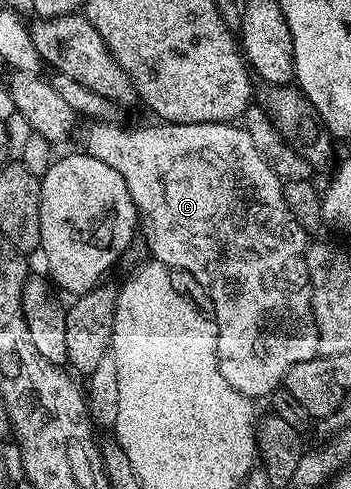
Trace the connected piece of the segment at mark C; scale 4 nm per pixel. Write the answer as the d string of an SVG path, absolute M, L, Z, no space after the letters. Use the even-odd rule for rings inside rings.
M222 121L189 125L155 124L148 125L145 129L119 129L120 125L116 123L93 124L92 138L86 145L87 152L91 153L94 159L102 159L106 167L114 167L114 171L118 171L118 175L126 179L126 187L130 191L130 199L136 204L139 220L143 228L144 225L148 228L148 249L152 252L149 254L168 266L169 270L181 269L182 272L189 273L208 292L208 297L212 300L211 316L216 327L216 358L222 371L222 379L226 379L226 383L230 383L230 387L237 389L243 397L267 398L283 386L284 377L296 363L306 363L320 352L316 320L312 314L312 284L304 258L306 230L296 222L294 215L290 215L290 207L286 207L282 179L268 166L258 147L254 147L254 139L250 139L250 135L239 124Z

